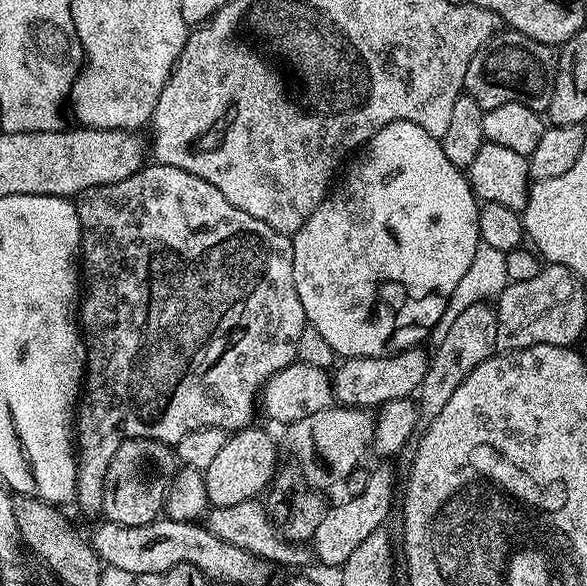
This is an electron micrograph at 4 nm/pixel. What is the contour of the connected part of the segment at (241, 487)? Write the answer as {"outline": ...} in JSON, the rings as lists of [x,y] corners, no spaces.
{"outline":[[[259,425],[243,427],[240,431],[229,434],[226,445],[222,445],[222,453],[216,454],[208,470],[203,472],[208,501],[212,507],[255,500],[263,496],[268,482],[275,480],[277,475],[276,443],[272,440],[271,433],[263,431]]]}

